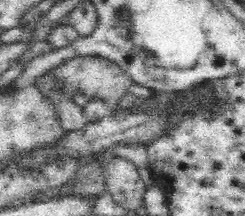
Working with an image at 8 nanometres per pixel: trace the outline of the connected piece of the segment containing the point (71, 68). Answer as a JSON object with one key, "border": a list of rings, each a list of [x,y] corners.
{"border":[[[77,55],[68,59],[64,64],[58,67],[58,80],[64,82],[66,90],[73,95],[76,88],[82,88],[86,92],[86,97],[90,100],[93,97],[98,97],[103,100],[104,105],[109,112],[115,111],[118,104],[118,99],[124,97],[132,85],[135,84],[134,78],[130,75],[128,70],[120,66],[116,61],[103,57],[102,55]]]}

